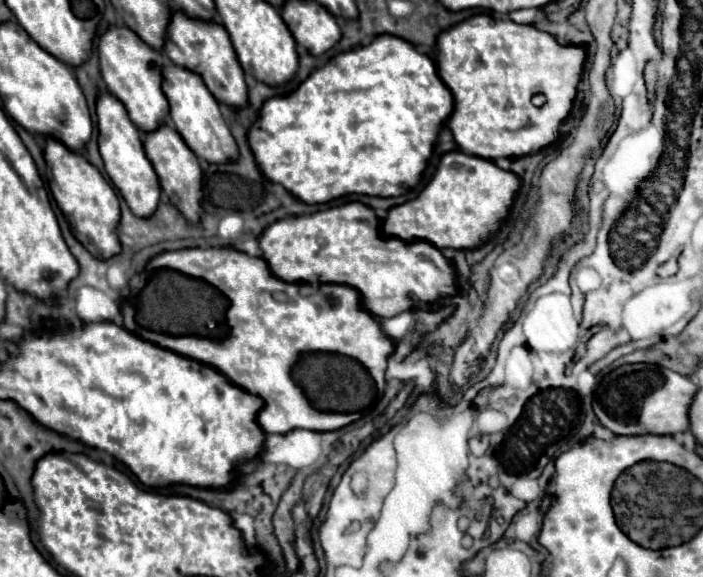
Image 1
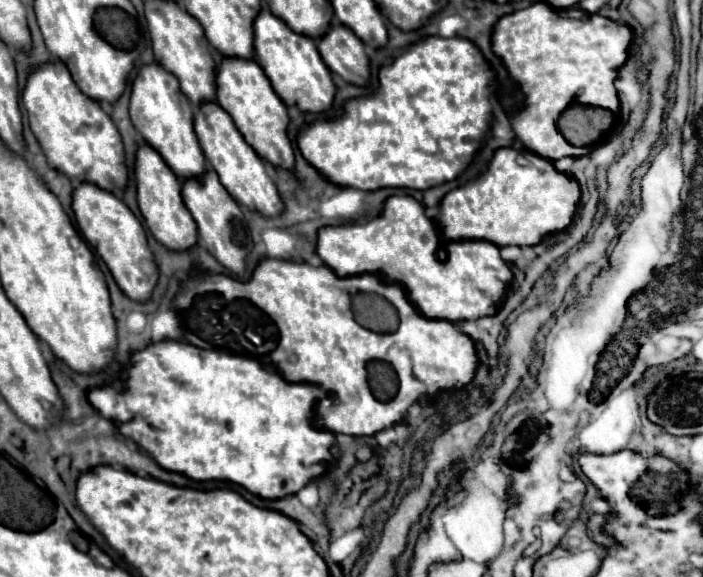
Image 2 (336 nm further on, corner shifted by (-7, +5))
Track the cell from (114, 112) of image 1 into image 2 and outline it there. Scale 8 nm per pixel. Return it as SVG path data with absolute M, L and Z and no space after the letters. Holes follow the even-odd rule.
M150 146L138 148L136 186L138 186L138 206L140 206L140 212L146 220L146 226L152 232L152 236L168 250L174 250L174 252L190 250L198 240L198 230L196 230L196 222L192 220L192 214L184 206L182 182L168 168L168 164L162 160L162 156Z

